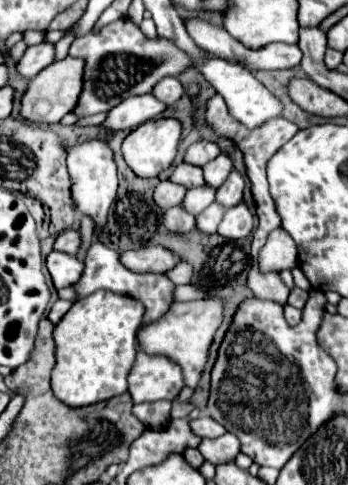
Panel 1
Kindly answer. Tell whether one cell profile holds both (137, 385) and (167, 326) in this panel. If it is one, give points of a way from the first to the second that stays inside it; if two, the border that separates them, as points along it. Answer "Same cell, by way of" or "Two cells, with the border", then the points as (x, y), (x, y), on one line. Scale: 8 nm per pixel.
Two cells, with the border (136, 345), (140, 346), (143, 352), (150, 355), (163, 355), (178, 363), (183, 371), (185, 386)

